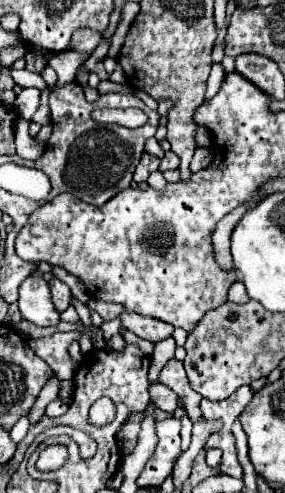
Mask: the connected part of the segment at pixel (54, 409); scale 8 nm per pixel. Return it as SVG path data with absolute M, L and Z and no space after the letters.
M55 399L55 401L51 401L51 403L47 405L45 415L49 415L49 417L59 417L59 415L63 415L65 411L67 411L67 403L65 403L63 399Z

